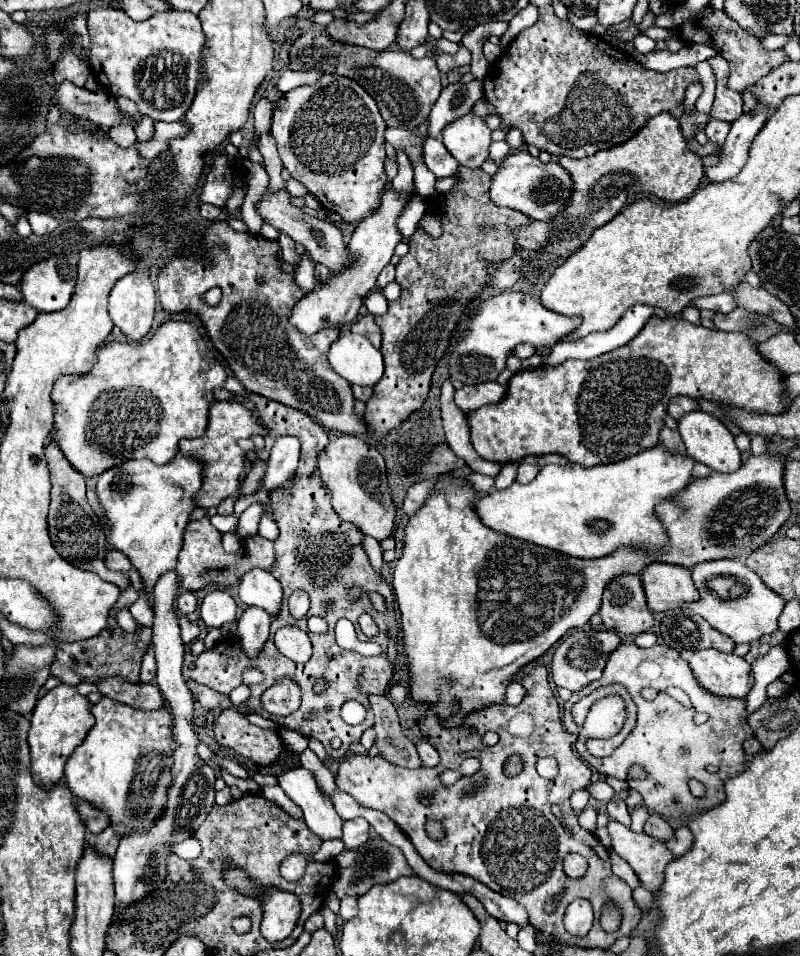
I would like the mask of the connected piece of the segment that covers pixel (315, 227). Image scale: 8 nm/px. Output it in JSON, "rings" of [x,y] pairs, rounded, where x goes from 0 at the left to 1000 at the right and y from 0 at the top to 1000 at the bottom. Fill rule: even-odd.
{"rings":[[[333,196],[330,206],[320,212],[320,217],[323,217],[323,225],[333,233],[338,233],[340,237],[345,237],[350,244],[363,246],[368,254],[380,256],[380,260],[385,263],[385,267],[388,267],[388,271],[393,275],[405,275],[413,283],[425,283],[430,277],[438,275],[438,269],[435,269],[435,263],[433,263],[433,256],[430,256],[425,240],[418,233],[413,233],[413,231],[390,227],[390,225],[380,223],[378,219],[368,217],[365,214],[365,204],[358,198],[353,198],[353,200],[338,200],[338,196]]]}

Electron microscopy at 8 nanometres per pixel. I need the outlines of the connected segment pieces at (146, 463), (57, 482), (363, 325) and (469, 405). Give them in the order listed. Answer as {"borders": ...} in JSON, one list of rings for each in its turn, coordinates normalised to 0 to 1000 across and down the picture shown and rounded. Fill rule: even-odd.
{"borders":[[[[220,476],[215,482],[205,486],[195,486],[188,480],[163,480],[145,488],[133,491],[120,501],[123,522],[140,549],[140,560],[135,564],[138,566],[135,570],[160,581],[165,591],[175,597],[175,604],[185,618],[188,633],[190,633],[190,624],[188,624],[190,610],[195,610],[195,606],[205,597],[220,593],[220,583],[228,572],[228,560],[238,545],[238,537],[245,532],[245,518],[253,512],[253,497],[255,497],[255,484],[250,480],[238,478],[238,476]]],[[[60,459],[58,463],[58,478],[60,478],[60,488],[63,488],[63,503],[65,503],[65,514],[63,514],[63,537],[60,537],[60,555],[68,574],[78,585],[90,589],[98,595],[115,597],[125,601],[130,608],[138,608],[148,612],[150,616],[158,616],[163,608],[148,598],[140,597],[130,591],[130,576],[133,576],[133,562],[125,549],[125,543],[118,539],[108,524],[108,507],[105,507],[105,497],[85,484],[80,474],[75,472],[73,463],[68,459]]],[[[463,327],[453,329],[448,336],[443,336],[438,346],[460,353],[468,359],[468,363],[475,363],[475,355],[478,353],[475,353],[475,342],[470,342],[470,338],[468,338],[468,329],[463,329]]],[[[615,399],[615,401],[598,401],[598,403],[580,403],[575,409],[568,411],[568,422],[573,424],[573,428],[585,434],[595,428],[600,428],[603,424],[610,422],[623,422],[633,411],[633,405]]]]}

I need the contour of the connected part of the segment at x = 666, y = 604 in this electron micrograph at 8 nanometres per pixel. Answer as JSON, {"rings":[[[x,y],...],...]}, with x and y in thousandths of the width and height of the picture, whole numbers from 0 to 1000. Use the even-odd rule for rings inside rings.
{"rings":[[[813,589],[803,597],[808,629],[815,639],[853,637],[855,631],[870,631],[875,620],[865,608],[865,595],[840,589]]]}

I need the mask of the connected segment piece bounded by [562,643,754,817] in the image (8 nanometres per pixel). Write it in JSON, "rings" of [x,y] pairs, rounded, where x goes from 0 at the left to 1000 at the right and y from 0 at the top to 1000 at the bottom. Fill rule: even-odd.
{"rings":[[[778,673],[770,683],[760,687],[758,700],[753,708],[743,714],[735,714],[725,723],[715,725],[715,729],[705,735],[703,754],[713,767],[723,767],[723,758],[713,748],[713,740],[728,731],[730,727],[740,725],[750,717],[778,714],[795,740],[798,740],[798,754],[793,765],[780,773],[780,777],[758,794],[748,794],[738,790],[733,783],[730,771],[723,771],[720,786],[750,809],[785,815],[785,804],[790,798],[803,800],[810,806],[805,817],[785,815],[788,825],[795,825],[805,834],[805,842],[818,846],[830,855],[853,855],[853,853],[870,853],[880,846],[888,846],[905,838],[905,817],[920,813],[930,804],[933,790],[928,786],[928,777],[943,769],[935,756],[925,756],[930,746],[930,733],[925,731],[895,731],[885,727],[870,714],[865,702],[860,702],[860,694],[848,685],[845,679],[833,675],[818,675],[813,679],[800,679],[793,673]],[[805,719],[820,721],[823,729],[818,733],[808,733],[800,723]],[[853,783],[860,783],[855,790]],[[860,815],[873,815],[883,823],[880,834],[868,834],[860,825]]]}

